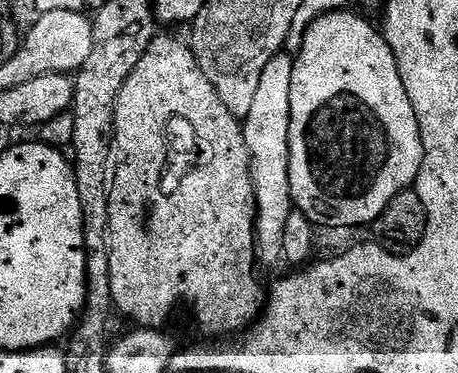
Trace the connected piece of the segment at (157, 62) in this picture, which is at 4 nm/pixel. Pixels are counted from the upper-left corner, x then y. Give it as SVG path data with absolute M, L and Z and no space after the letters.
M157 36L149 44L145 56L133 68L129 80L125 80L125 88L117 96L115 105L115 140L117 165L109 182L109 224L107 225L107 251L109 252L109 284L111 300L116 311L120 310L127 318L135 321L139 328L163 328L170 320L171 313L178 308L179 302L188 302L195 313L195 322L203 334L235 334L246 331L255 325L263 313L265 305L265 286L259 283L255 275L257 267L257 251L255 249L255 193L251 179L251 161L249 148L245 148L243 124L240 119L225 108L221 96L217 96L217 88L209 84L209 76L201 72L195 54L186 41L178 42L175 38Z

